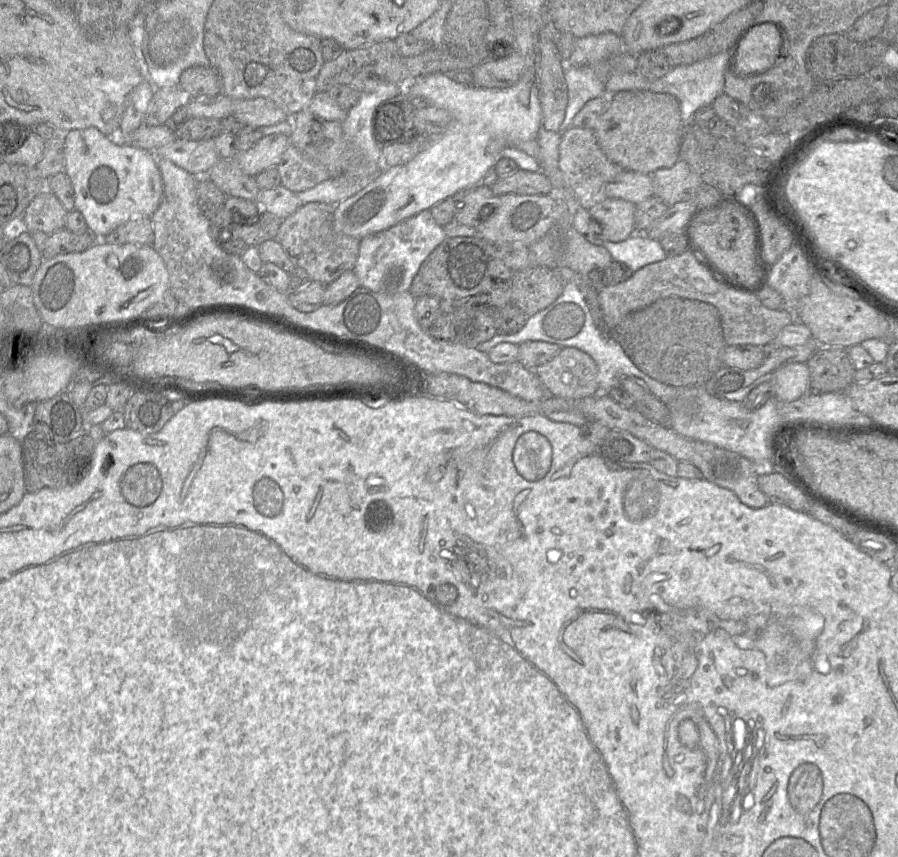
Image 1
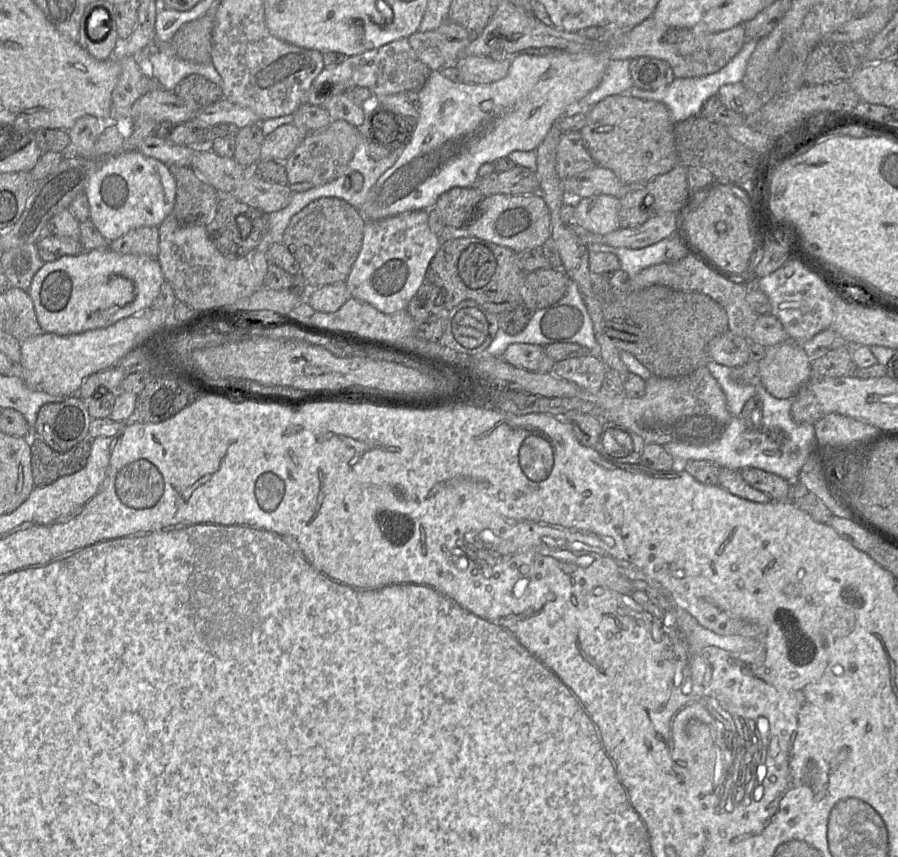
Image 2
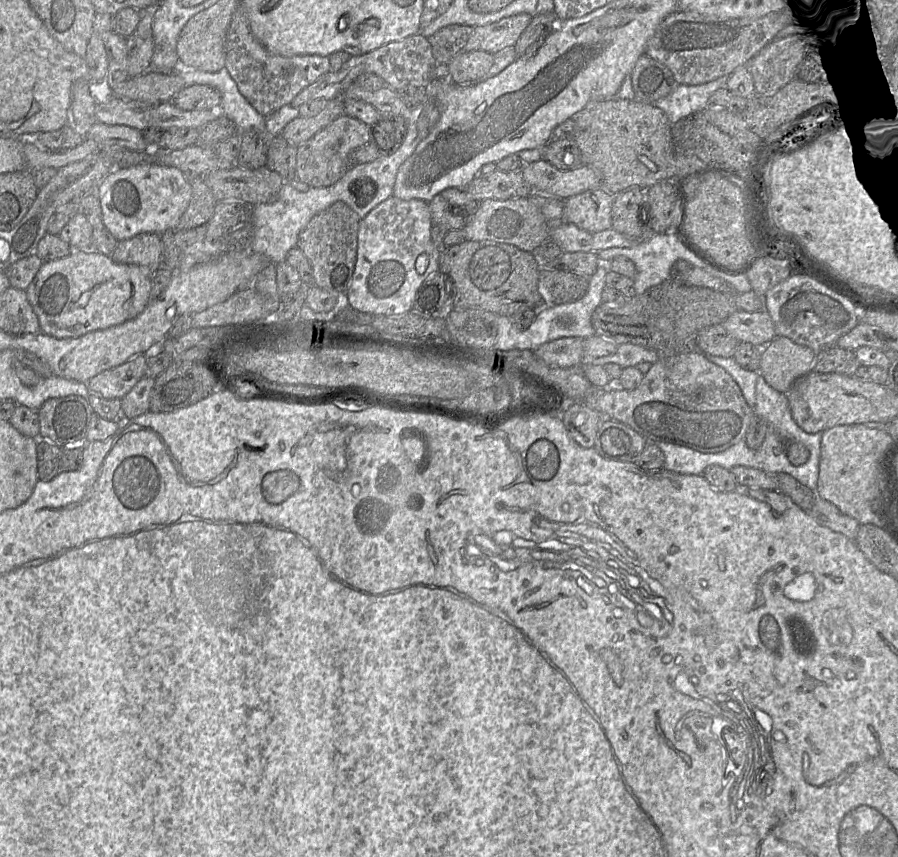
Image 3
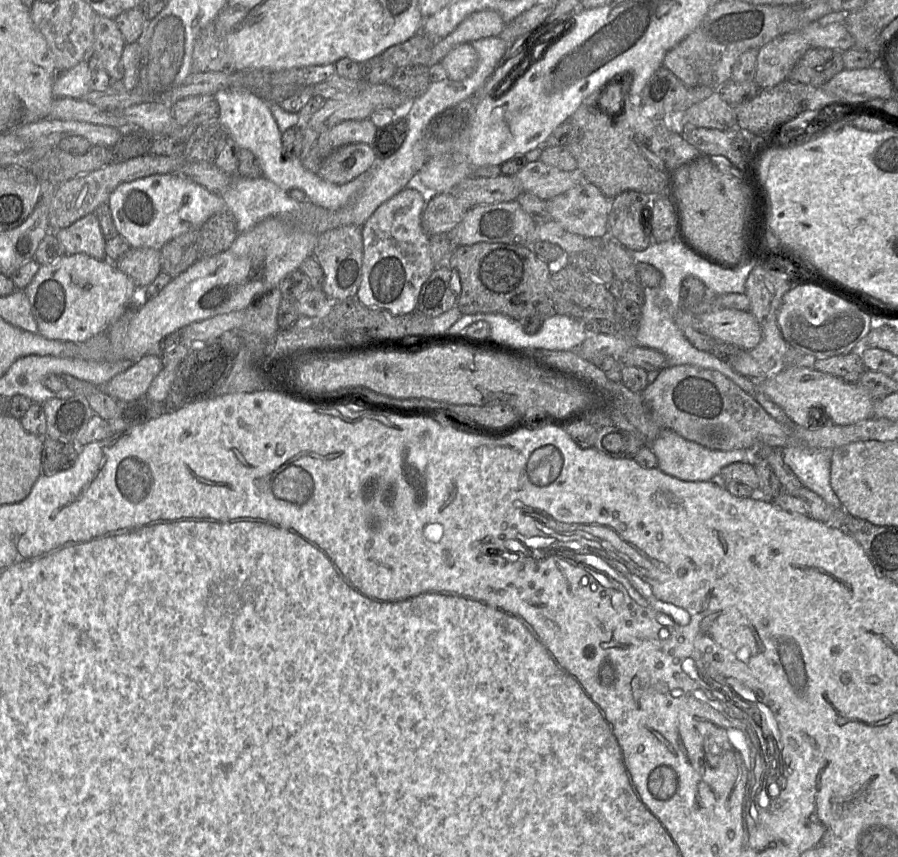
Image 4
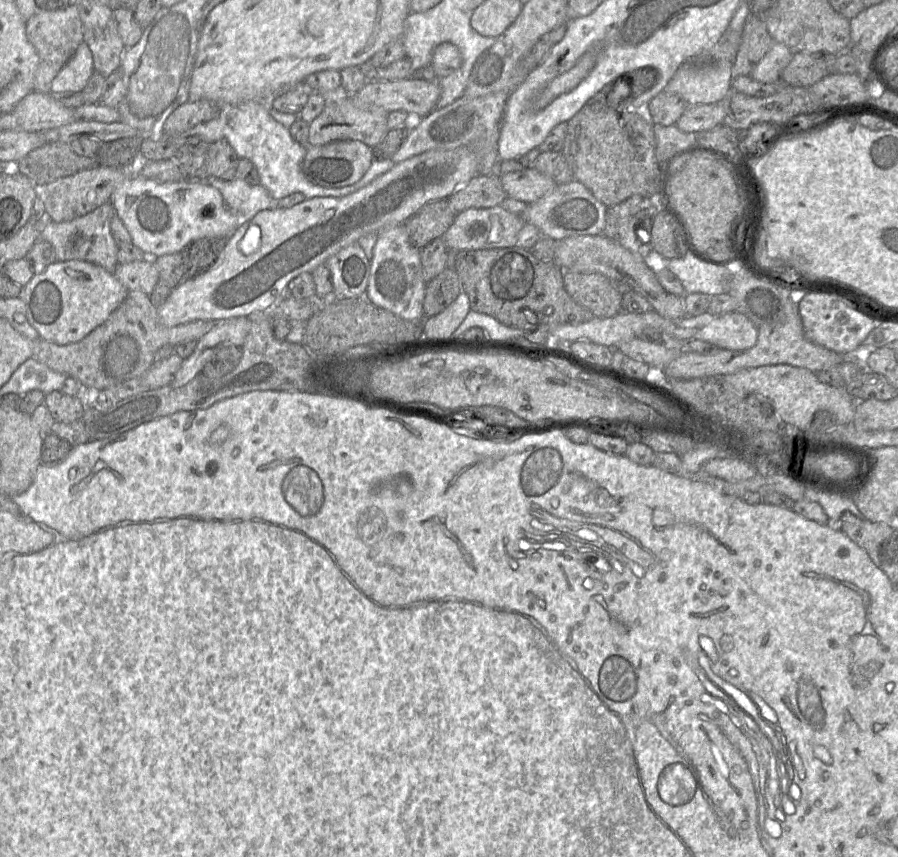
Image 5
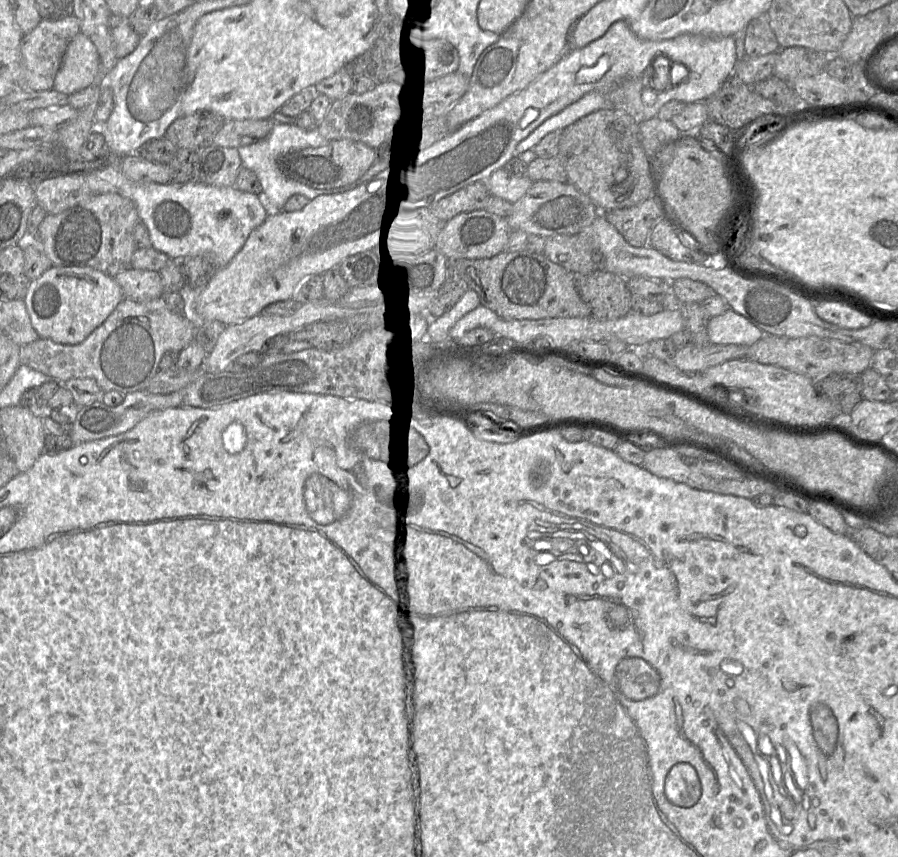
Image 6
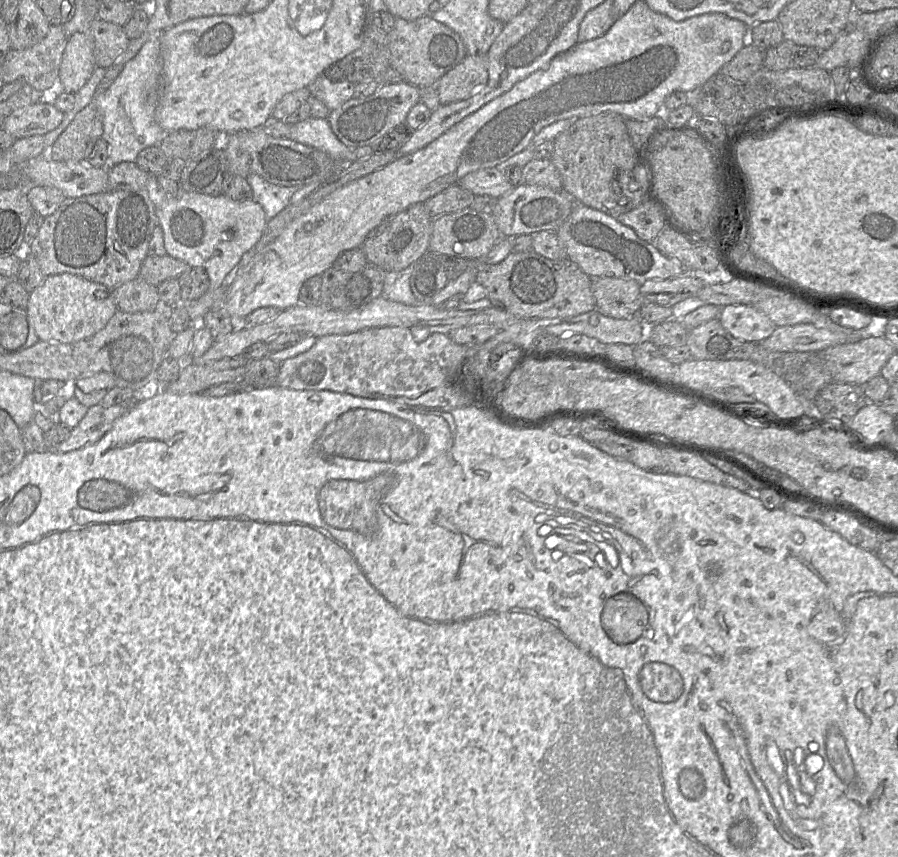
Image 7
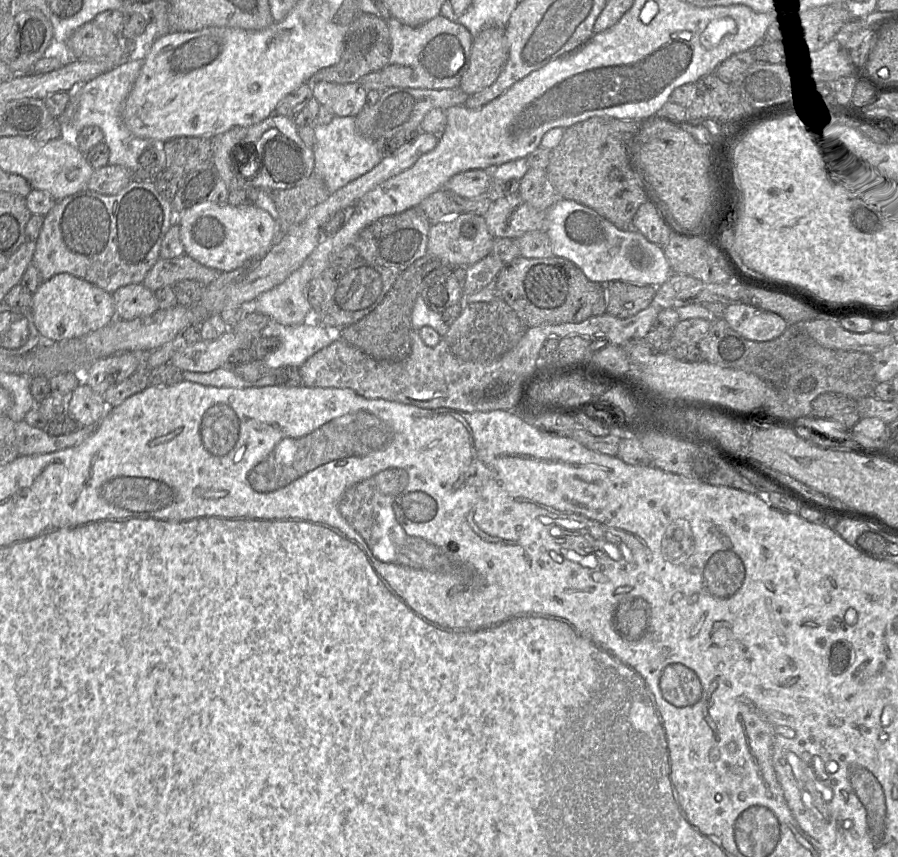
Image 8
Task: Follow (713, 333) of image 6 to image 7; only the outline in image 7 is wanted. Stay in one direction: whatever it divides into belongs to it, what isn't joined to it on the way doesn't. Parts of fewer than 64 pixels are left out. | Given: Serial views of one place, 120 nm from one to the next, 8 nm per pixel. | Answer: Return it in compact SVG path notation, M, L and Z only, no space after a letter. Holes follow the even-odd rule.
M750 304L721 307L718 319L733 337L747 342L762 341L777 327L764 312Z

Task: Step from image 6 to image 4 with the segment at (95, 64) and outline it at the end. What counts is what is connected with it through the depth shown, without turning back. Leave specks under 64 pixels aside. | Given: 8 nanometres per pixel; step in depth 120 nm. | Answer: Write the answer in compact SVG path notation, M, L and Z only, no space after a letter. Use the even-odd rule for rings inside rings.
M82 61L71 69L59 73L52 87L55 98L82 99L90 91L88 61Z

